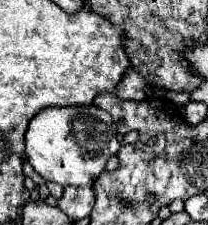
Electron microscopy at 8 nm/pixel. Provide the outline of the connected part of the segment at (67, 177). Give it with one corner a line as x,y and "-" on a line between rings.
93,104
45,108
29,122
29,130
25,134
27,162
43,180
61,186
91,186
117,150
117,124
105,110

